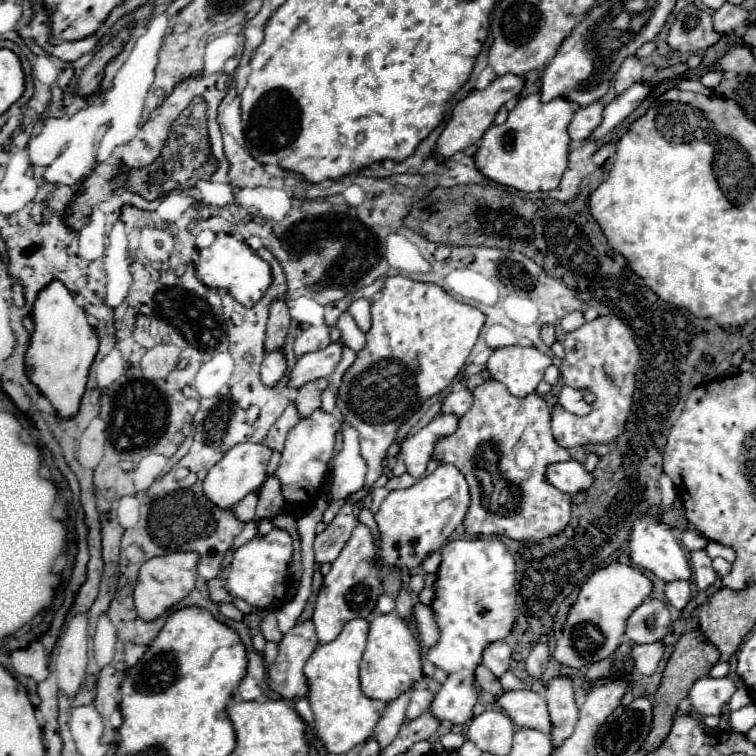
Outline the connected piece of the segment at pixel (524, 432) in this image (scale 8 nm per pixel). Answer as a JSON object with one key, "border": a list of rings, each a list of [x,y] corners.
{"border":[[[490,380],[474,388],[474,404],[460,418],[458,430],[452,436],[440,440],[434,450],[434,456],[438,456],[442,462],[454,464],[470,484],[472,504],[464,520],[468,534],[506,536],[524,544],[538,544],[566,530],[572,518],[572,502],[566,492],[560,492],[558,488],[550,486],[550,482],[546,482],[546,466],[554,462],[568,462],[572,460],[572,454],[568,448],[562,448],[558,442],[554,442],[550,414],[552,412],[546,400],[538,394],[516,398],[506,390],[506,386],[502,386],[502,382]]]}

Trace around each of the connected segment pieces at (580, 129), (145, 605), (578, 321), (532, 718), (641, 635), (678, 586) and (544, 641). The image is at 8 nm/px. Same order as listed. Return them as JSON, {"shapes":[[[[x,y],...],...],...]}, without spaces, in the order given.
{"shapes":[[[[592,102],[588,106],[582,106],[570,126],[568,126],[568,132],[570,132],[570,138],[572,140],[584,140],[588,138],[596,128],[598,128],[598,122],[602,122],[602,110],[604,106],[600,102]]],[[[172,552],[144,562],[134,590],[134,604],[136,604],[138,616],[142,620],[154,620],[166,610],[170,610],[174,604],[178,604],[184,596],[188,596],[196,584],[198,560],[200,560],[200,554],[194,554],[194,552]]],[[[570,312],[568,316],[564,316],[564,318],[562,318],[560,328],[562,328],[564,332],[572,332],[572,330],[580,328],[584,322],[586,322],[586,320],[584,320],[584,316],[582,316],[580,312]]],[[[532,690],[506,692],[502,698],[498,698],[498,704],[508,712],[508,716],[516,726],[536,728],[542,730],[544,734],[550,734],[552,726],[550,726],[546,700],[542,694]]],[[[644,600],[628,618],[626,636],[632,642],[644,644],[660,640],[670,630],[670,612],[662,600]]],[[[668,582],[666,588],[664,588],[664,592],[666,592],[668,602],[676,610],[684,610],[688,606],[688,602],[690,602],[690,596],[692,596],[688,582]]],[[[542,634],[524,662],[528,674],[532,678],[540,678],[548,666],[548,658],[550,658],[550,634]]]]}

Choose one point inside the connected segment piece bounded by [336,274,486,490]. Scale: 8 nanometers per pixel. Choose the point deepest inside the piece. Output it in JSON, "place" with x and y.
{"place":[421,337]}

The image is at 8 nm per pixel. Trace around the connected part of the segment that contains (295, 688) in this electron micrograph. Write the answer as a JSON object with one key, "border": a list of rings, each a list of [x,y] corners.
{"border":[[[312,620],[296,624],[284,634],[280,642],[278,660],[268,670],[268,686],[280,698],[292,702],[296,698],[308,698],[310,686],[306,682],[304,664],[318,646],[318,636]]]}

